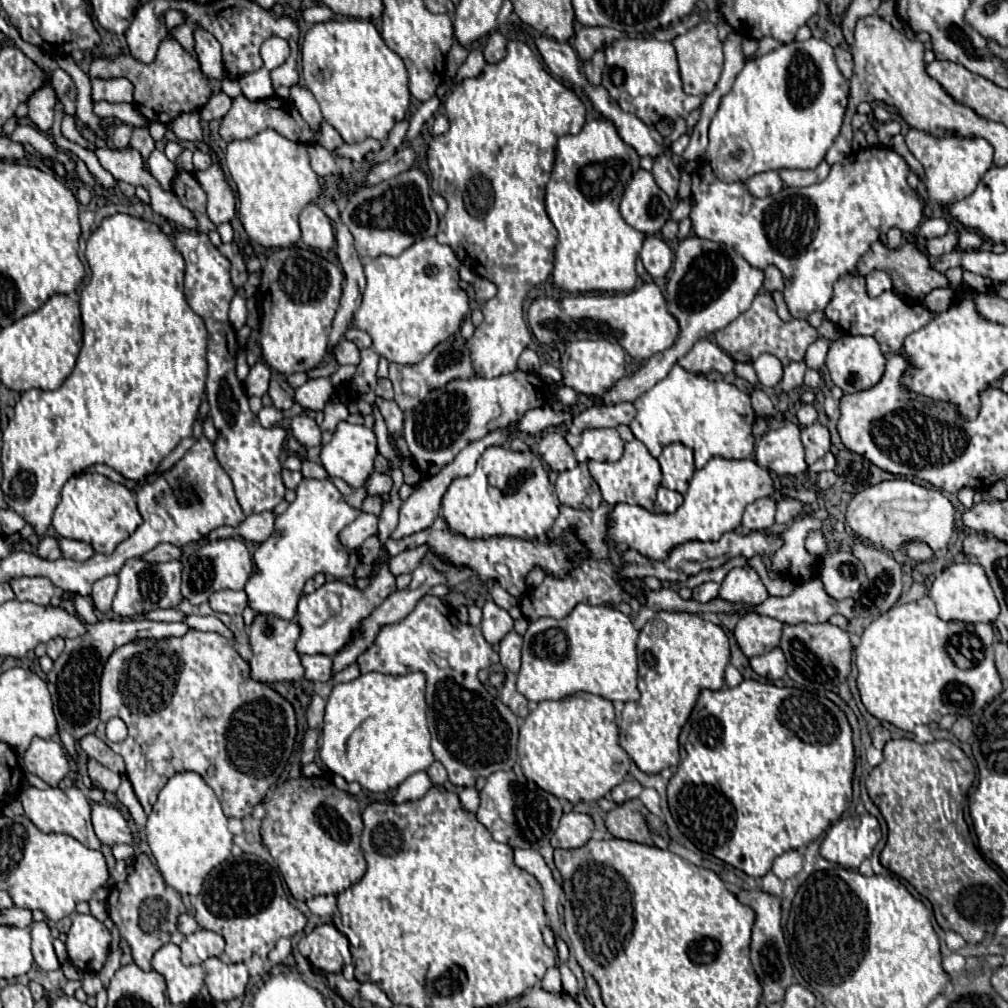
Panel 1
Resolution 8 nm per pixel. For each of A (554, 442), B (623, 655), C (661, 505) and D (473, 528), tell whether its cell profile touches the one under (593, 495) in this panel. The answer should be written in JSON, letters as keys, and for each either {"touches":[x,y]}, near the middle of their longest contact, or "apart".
{"A":{"touches":[568,470]},"B":"apart","C":"apart","D":{"touches":[555,492]}}

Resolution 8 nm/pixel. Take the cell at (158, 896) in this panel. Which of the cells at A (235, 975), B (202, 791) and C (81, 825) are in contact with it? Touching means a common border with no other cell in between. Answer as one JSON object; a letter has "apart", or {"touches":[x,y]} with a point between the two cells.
{"A":"apart","B":{"touches":[163,877]},"C":"apart"}

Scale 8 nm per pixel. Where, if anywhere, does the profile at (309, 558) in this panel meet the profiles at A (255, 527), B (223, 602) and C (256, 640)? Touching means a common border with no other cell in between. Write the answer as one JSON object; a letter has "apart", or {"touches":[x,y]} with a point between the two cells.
{"A":{"touches":[271,533]},"B":{"touches":[247,597]},"C":{"touches":[276,616]}}

